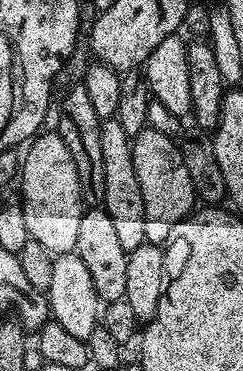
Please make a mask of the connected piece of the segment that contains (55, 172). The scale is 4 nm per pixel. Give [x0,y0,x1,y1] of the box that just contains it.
[20,131,84,254]

